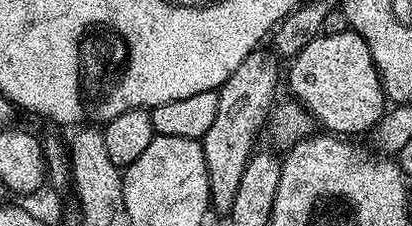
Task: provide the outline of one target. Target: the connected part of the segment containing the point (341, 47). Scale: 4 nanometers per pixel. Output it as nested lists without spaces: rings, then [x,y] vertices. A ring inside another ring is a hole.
[[[353,30],[340,34],[320,34],[304,50],[289,61],[290,92],[310,114],[315,121],[323,124],[325,131],[330,134],[350,134],[346,132],[366,132],[377,125],[388,108],[386,94],[382,90],[382,78],[368,50],[368,42],[360,38]]]

